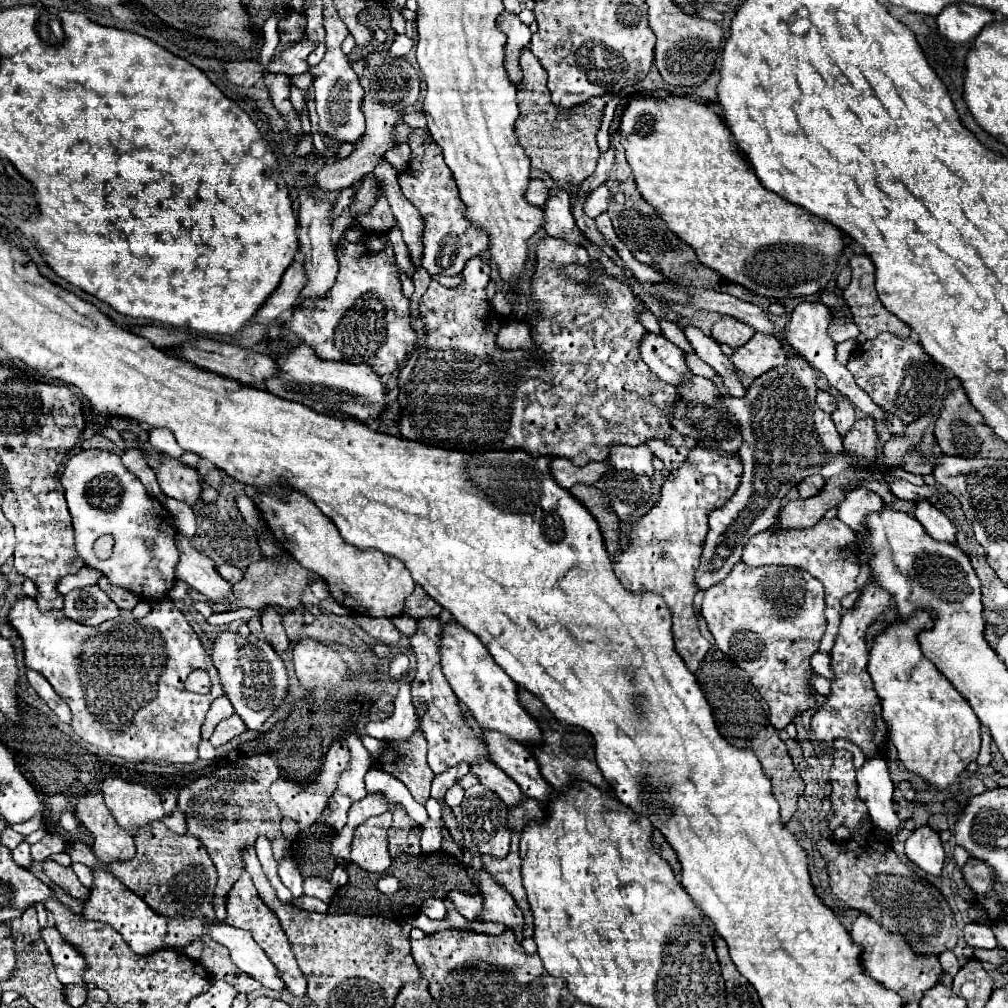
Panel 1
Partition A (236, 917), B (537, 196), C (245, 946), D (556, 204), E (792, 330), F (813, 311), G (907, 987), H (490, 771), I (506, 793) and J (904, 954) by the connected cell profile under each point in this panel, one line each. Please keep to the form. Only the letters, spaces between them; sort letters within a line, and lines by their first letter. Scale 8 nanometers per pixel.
A
B
C
D
E F
G J
H I

